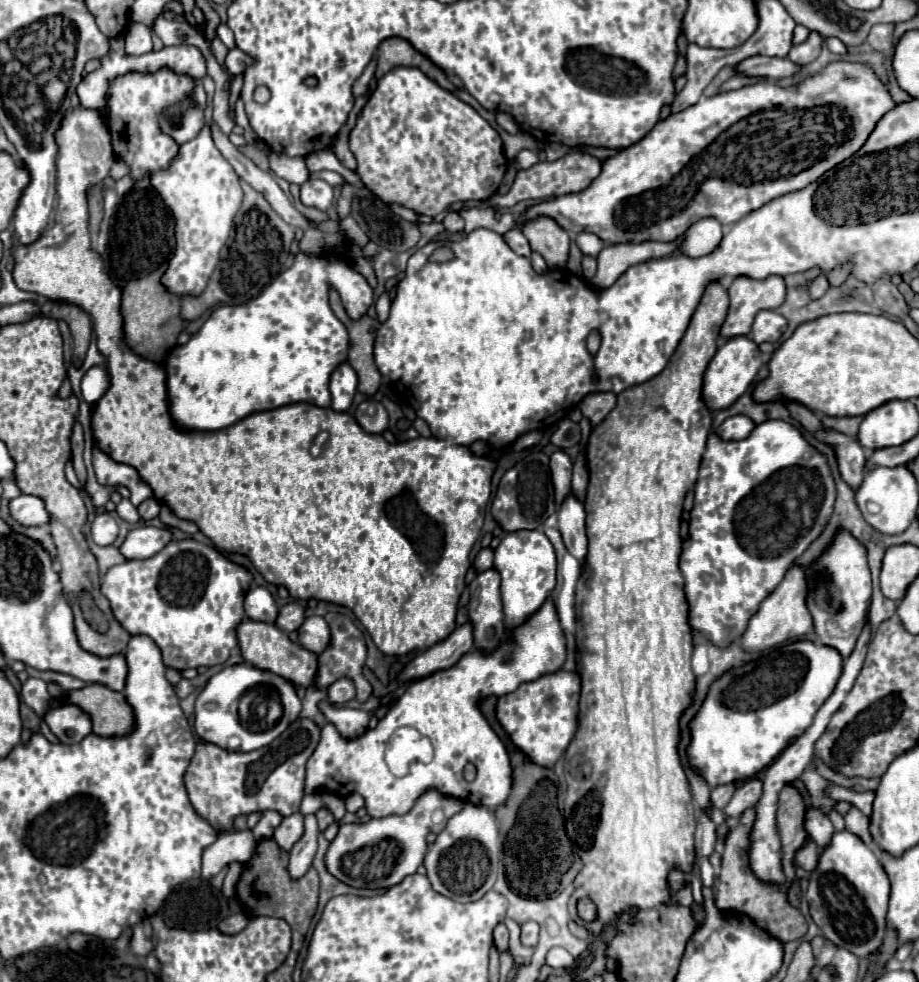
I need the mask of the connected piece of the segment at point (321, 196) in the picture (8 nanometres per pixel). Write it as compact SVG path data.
M309 179L309 181L305 181L301 185L301 201L303 201L303 205L327 211L333 205L333 197L335 197L333 187L329 183L325 183L325 181Z

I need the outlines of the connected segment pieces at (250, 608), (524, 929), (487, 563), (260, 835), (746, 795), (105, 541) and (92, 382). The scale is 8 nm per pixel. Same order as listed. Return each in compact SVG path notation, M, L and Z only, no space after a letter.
M253 587L245 595L245 615L253 621L275 623L277 619L277 603L273 595L265 587Z
M535 921L523 923L523 925L521 925L521 943L535 947L537 941L539 941L539 929L541 929L541 927L539 927L539 923L535 923Z
M487 547L487 549L481 549L481 553L475 557L475 563L473 563L473 569L475 573L481 573L481 571L487 571L493 567L493 551Z
M265 811L257 823L257 827L253 829L253 835L255 835L255 841L259 843L261 839L271 839L273 837L273 831L281 825L281 815L277 815L277 811Z
M751 777L751 779L743 781L737 787L733 799L727 803L725 815L727 817L739 817L745 809L749 809L749 807L753 807L757 803L757 799L761 797L761 791L763 791L761 777Z
M99 513L91 523L91 537L97 545L113 545L117 539L117 523L109 513Z
M97 365L97 367L91 367L83 381L81 381L81 391L83 391L83 399L91 405L95 403L109 387L109 375L107 375L107 369L105 365Z

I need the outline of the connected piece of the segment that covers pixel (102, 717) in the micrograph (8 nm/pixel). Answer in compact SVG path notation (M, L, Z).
M93 683L83 689L63 693L65 703L81 707L93 723L93 733L101 737L125 735L133 727L133 711L125 701L125 695L105 685Z

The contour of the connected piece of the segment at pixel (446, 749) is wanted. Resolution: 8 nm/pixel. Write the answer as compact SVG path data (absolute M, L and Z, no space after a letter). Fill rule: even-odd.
M549 599L491 655L469 651L459 659L457 665L411 683L405 693L389 705L387 715L379 721L375 729L369 729L355 739L345 739L331 723L327 723L321 729L321 741L315 753L307 761L305 793L331 791L339 797L359 793L365 799L365 807L371 817L403 815L413 807L417 797L431 787L465 803L483 807L501 805L511 791L511 763L505 745L489 727L479 709L479 703L491 695L507 695L515 691L523 681L533 681L545 673L555 673L557 669L561 669L563 661L565 637L553 601ZM399 727L419 729L423 735L429 737L431 745L435 747L433 761L413 763L411 773L407 773L405 777L395 777L383 759L385 743ZM467 763L473 763L477 767L477 779L473 783L465 781L463 777L463 767Z

